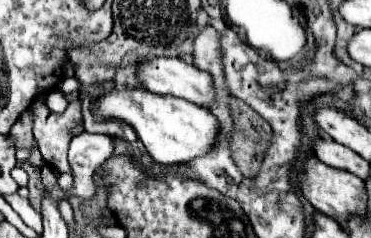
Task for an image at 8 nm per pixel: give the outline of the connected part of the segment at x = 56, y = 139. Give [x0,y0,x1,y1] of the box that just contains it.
[32,97,80,173]

